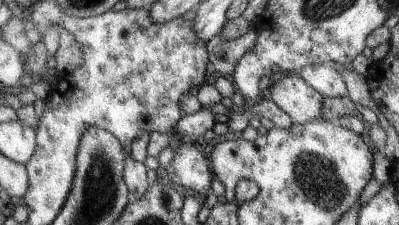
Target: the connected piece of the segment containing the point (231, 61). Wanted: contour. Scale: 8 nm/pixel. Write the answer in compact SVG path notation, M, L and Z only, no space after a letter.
M253 25L250 31L234 41L222 39L220 35L215 35L206 45L208 61L220 71L222 76L233 75L234 67L240 61L240 57L254 49L256 37L258 37L256 25Z

